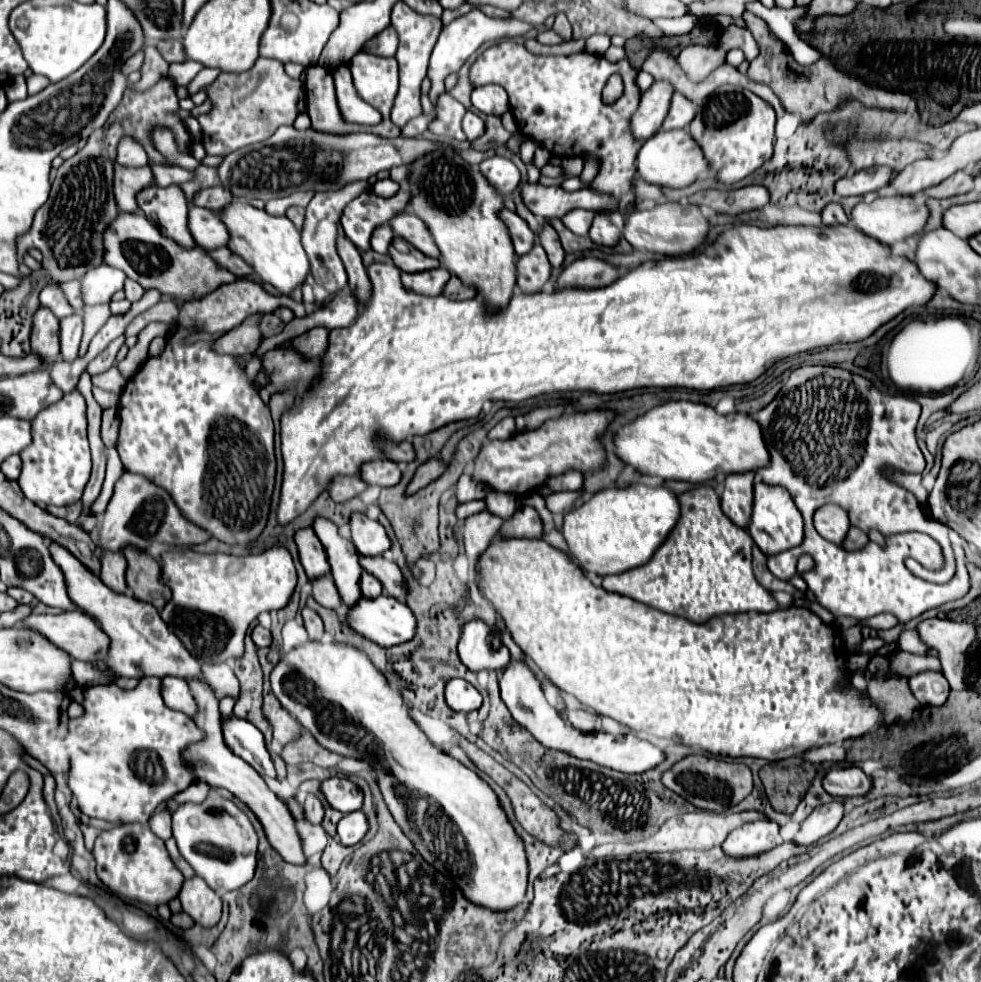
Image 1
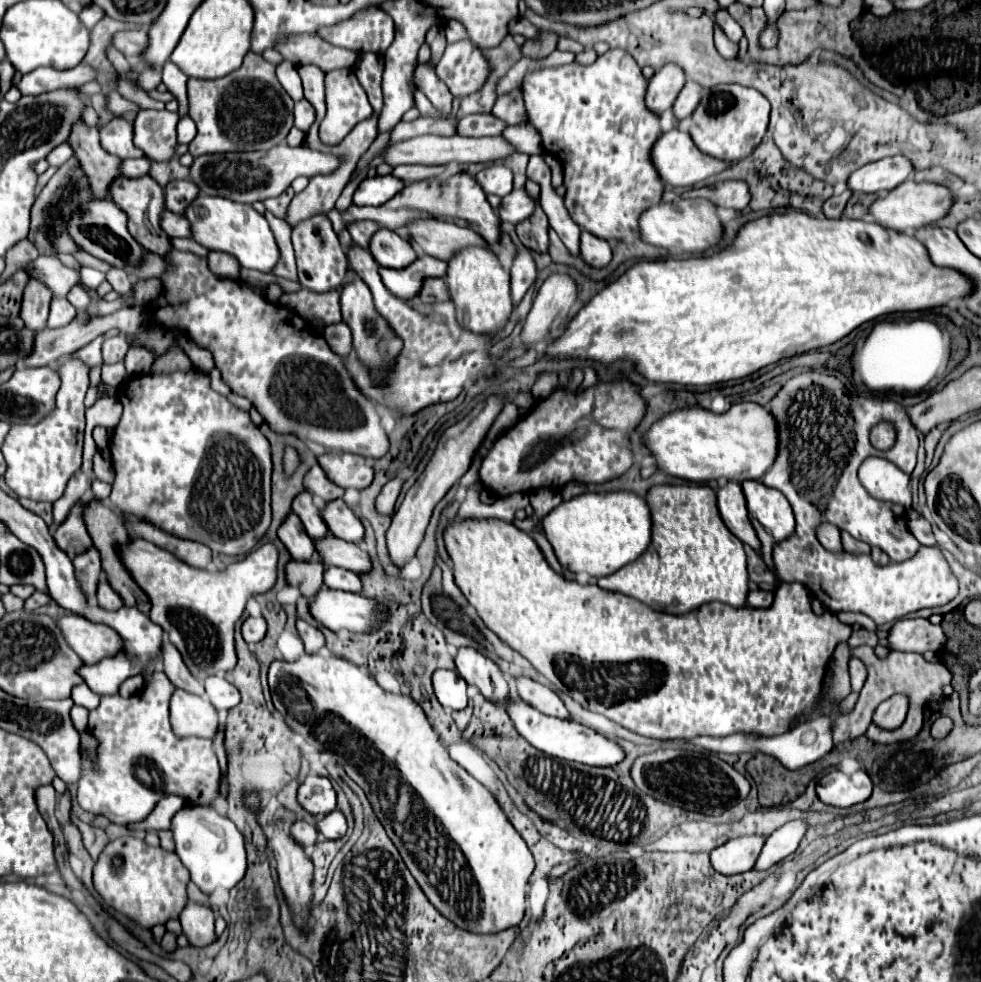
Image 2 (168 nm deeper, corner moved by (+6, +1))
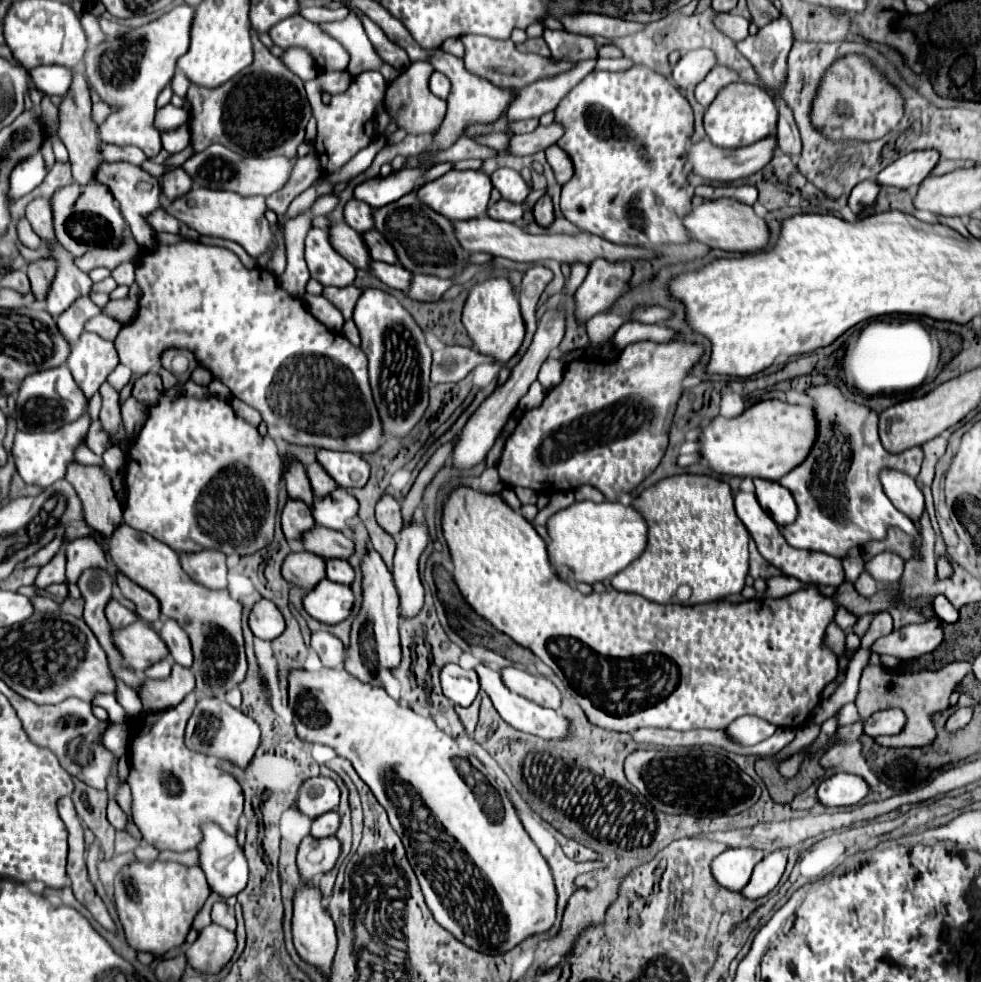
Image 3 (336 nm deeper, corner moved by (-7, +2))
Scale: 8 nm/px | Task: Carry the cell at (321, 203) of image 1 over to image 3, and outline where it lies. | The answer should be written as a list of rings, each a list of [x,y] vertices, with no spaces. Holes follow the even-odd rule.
[[[309,230],[305,240],[305,260],[311,278],[323,286],[349,286],[355,280],[355,268],[331,246],[329,230]]]

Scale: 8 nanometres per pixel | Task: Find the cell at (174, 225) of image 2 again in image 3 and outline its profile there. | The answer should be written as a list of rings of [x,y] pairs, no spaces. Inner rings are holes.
[[[157,208],[157,212],[149,216],[149,224],[153,226],[155,232],[173,232],[173,234],[179,234],[181,226],[181,222],[175,216],[171,216],[165,208]]]

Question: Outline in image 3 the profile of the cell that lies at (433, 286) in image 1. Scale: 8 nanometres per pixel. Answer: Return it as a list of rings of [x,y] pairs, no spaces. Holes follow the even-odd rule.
[[[375,262],[373,264],[373,272],[381,278],[381,282],[385,282],[389,288],[395,290],[403,290],[407,292],[411,286],[411,272],[407,268],[403,268],[401,264],[385,264],[385,262]]]

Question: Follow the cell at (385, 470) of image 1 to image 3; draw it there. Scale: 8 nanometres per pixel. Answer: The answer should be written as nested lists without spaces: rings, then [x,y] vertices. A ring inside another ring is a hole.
[[[317,450],[317,460],[341,488],[363,488],[369,482],[371,466],[359,454]]]

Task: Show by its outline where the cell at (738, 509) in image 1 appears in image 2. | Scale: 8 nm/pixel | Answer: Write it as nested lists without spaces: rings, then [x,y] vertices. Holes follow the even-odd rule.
[[[730,481],[726,487],[718,489],[718,509],[720,509],[722,521],[726,523],[726,527],[742,543],[748,543],[760,555],[760,539],[756,537],[756,531],[750,525],[748,511],[746,511],[746,499],[744,499],[740,483]]]

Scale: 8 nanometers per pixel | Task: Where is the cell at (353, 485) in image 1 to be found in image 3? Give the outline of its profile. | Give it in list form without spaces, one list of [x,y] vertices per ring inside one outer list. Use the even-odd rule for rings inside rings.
[[[319,462],[307,466],[307,476],[309,476],[311,484],[313,484],[315,498],[323,498],[323,496],[327,496],[327,494],[331,494],[333,490],[339,488],[337,482],[325,472],[325,468]]]

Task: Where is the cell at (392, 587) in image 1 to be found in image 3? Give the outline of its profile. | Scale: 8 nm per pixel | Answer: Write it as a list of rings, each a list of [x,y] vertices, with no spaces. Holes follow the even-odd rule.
[[[315,526],[313,532],[307,532],[303,546],[305,546],[305,550],[309,550],[325,560],[329,560],[329,558],[349,560],[355,550],[355,544],[345,534],[341,534],[337,530],[329,530],[325,526]]]

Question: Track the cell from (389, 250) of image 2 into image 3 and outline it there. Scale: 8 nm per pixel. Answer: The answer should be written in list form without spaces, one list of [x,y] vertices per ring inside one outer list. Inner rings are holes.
[[[377,230],[373,232],[365,232],[365,244],[369,244],[369,254],[373,256],[373,260],[381,260],[387,264],[397,264],[397,252],[395,248],[385,240],[385,236]]]

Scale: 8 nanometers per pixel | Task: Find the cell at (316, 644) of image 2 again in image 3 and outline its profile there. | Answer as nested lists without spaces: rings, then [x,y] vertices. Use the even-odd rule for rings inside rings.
[[[325,630],[313,632],[311,646],[315,648],[315,652],[319,654],[319,658],[325,666],[337,668],[343,662],[343,654],[345,654],[343,642],[337,636],[333,636],[331,632],[325,632]]]

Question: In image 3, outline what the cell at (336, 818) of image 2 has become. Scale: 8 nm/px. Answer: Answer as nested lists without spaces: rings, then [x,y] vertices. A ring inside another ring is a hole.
[[[327,812],[319,818],[313,820],[313,826],[311,826],[311,834],[317,836],[317,838],[325,838],[325,836],[333,836],[341,826],[341,816],[339,812]]]

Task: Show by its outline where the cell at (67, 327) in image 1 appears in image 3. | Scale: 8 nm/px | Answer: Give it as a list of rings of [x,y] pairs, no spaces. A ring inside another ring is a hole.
[[[47,244],[47,246],[53,250],[53,256],[59,262],[59,268],[57,268],[59,272],[53,280],[53,288],[49,290],[45,308],[53,318],[59,318],[77,298],[91,292],[93,282],[85,272],[81,272],[73,264],[73,256],[67,250],[63,250],[57,244]]]

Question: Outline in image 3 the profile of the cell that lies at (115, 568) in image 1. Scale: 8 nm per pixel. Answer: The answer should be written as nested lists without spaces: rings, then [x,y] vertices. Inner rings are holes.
[[[117,598],[109,600],[109,604],[105,608],[105,614],[107,614],[109,624],[115,626],[115,628],[121,628],[121,626],[127,626],[127,624],[135,622],[135,616]]]

